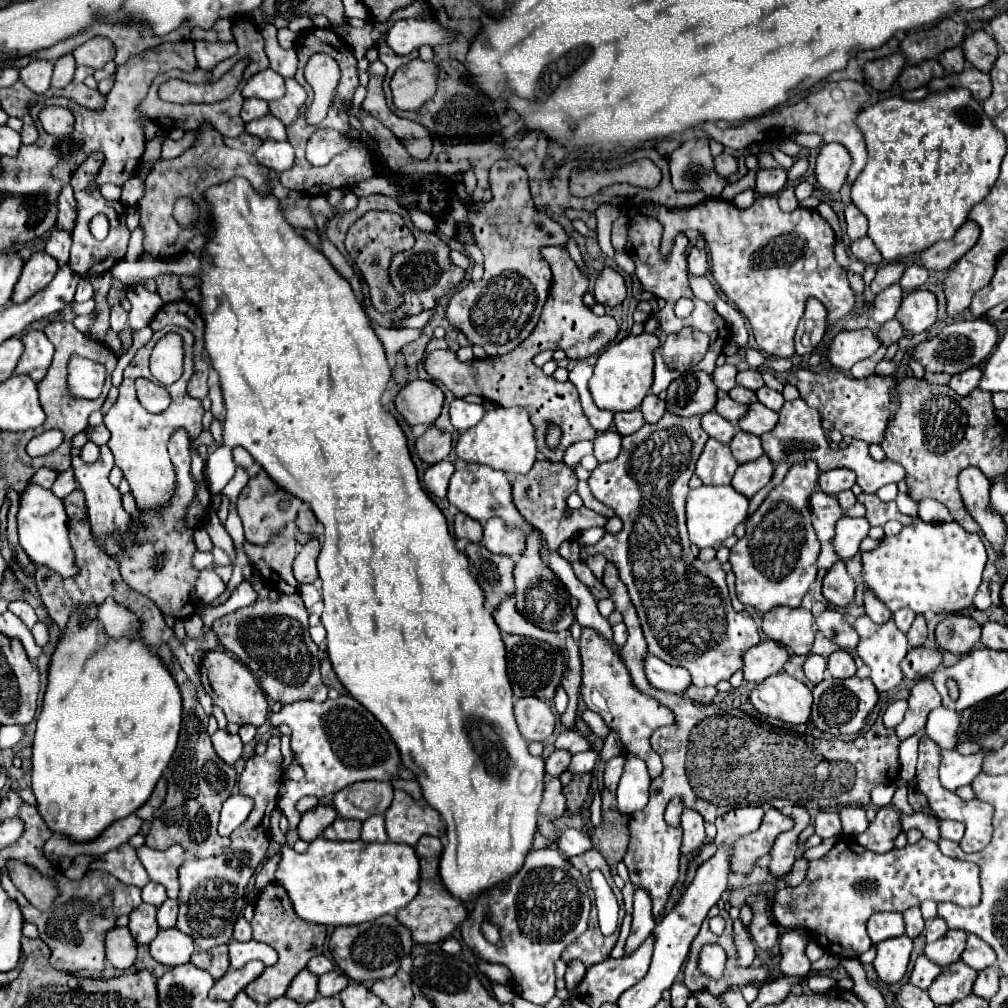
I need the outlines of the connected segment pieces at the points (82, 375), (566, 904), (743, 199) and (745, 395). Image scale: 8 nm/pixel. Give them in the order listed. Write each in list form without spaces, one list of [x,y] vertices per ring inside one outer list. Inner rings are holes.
[[[72,357],[68,365],[68,389],[74,397],[96,399],[106,381],[106,367],[84,357]]]
[[[536,849],[526,857],[524,867],[504,887],[482,895],[468,919],[462,923],[464,943],[484,961],[506,965],[512,971],[512,989],[526,1001],[544,1005],[556,993],[554,963],[560,953],[586,931],[590,915],[590,887],[584,875],[570,865],[568,857],[558,849]],[[490,915],[490,921],[500,927],[502,941],[488,943],[480,925]]]
[[[746,189],[734,197],[733,203],[737,208],[745,209],[748,205],[752,205],[754,199],[754,191],[752,189]]]
[[[734,387],[734,389],[730,391],[730,397],[732,397],[734,401],[738,401],[738,403],[744,403],[744,405],[750,405],[750,403],[758,401],[758,399],[756,399],[756,393],[750,391],[750,389],[744,389],[744,387]]]

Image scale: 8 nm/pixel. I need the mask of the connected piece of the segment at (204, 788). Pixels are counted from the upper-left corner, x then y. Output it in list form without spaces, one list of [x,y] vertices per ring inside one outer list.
[[[156,647],[156,653],[162,657],[164,665],[172,671],[182,691],[184,713],[182,713],[182,731],[180,731],[176,753],[164,771],[168,793],[162,807],[154,811],[154,819],[146,835],[146,845],[152,849],[168,849],[174,843],[178,843],[194,857],[216,857],[216,855],[222,855],[226,847],[230,845],[228,839],[218,837],[216,827],[218,827],[220,807],[226,801],[226,797],[232,795],[232,789],[236,783],[236,771],[234,767],[226,765],[212,749],[210,735],[206,731],[208,715],[198,703],[192,681],[186,677],[186,673],[182,671],[174,655],[170,655],[170,647]]]

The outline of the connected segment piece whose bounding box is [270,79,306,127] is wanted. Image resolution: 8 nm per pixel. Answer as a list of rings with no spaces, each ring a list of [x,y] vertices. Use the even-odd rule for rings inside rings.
[[[286,79],[286,95],[270,103],[270,113],[278,117],[286,127],[298,119],[298,111],[306,101],[306,91],[296,83],[296,79]]]

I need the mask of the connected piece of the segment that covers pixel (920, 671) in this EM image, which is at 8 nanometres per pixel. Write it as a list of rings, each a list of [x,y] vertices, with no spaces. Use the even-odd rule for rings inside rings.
[[[916,647],[910,649],[904,661],[900,663],[900,669],[904,677],[908,679],[922,679],[934,673],[942,665],[942,653],[940,649],[928,649],[928,647]]]

